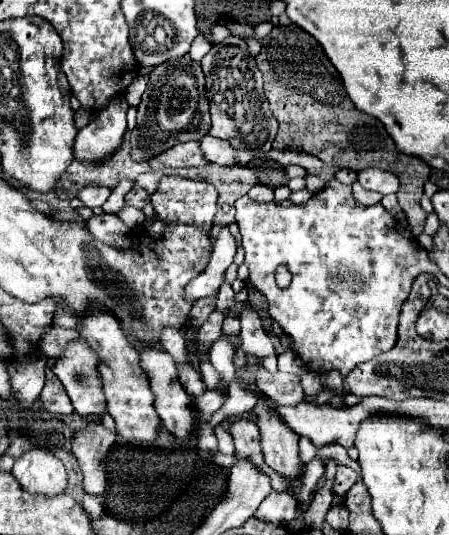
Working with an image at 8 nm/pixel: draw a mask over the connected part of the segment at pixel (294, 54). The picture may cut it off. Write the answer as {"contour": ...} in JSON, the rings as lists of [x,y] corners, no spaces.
{"contour":[[[296,24],[276,26],[262,40],[262,50],[256,58],[256,64],[264,76],[264,94],[280,124],[274,148],[284,150],[286,146],[294,144],[306,154],[318,156],[326,164],[352,170],[374,166],[396,174],[402,188],[398,202],[408,216],[408,228],[414,236],[420,236],[426,222],[426,212],[420,206],[420,198],[430,176],[430,166],[420,158],[398,152],[386,130],[384,140],[378,140],[382,138],[380,120],[356,110],[342,86],[340,74],[326,58],[322,46]]]}

